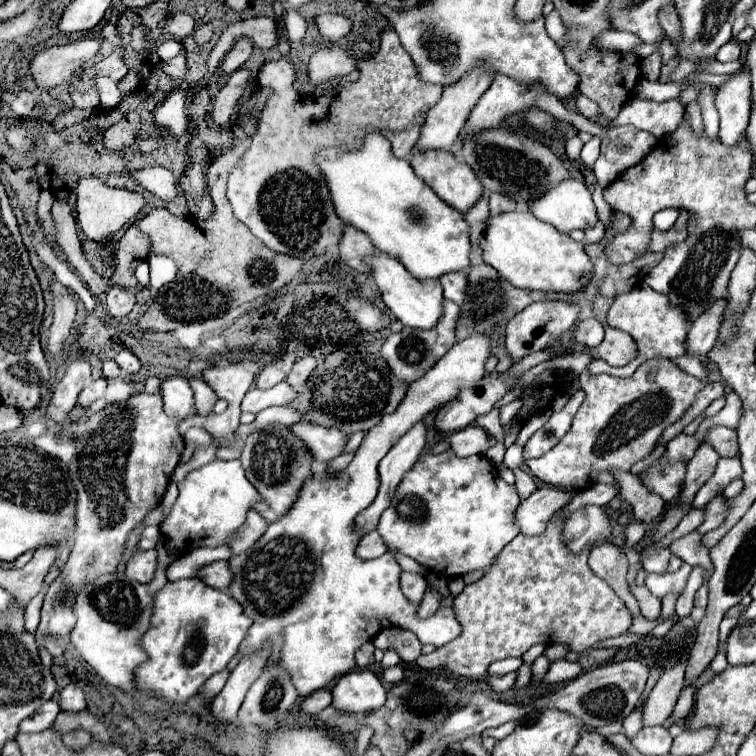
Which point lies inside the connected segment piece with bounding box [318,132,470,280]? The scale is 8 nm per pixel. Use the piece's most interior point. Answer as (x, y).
(376, 192)

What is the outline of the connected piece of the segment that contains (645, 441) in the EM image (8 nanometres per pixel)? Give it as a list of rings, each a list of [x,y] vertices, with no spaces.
[[[668,358],[646,360],[630,378],[592,376],[588,368],[578,378],[586,398],[572,420],[572,428],[550,452],[526,460],[536,478],[566,490],[590,488],[602,470],[630,470],[654,450],[662,432],[682,418],[694,402],[696,392],[704,388],[702,380],[686,374]]]

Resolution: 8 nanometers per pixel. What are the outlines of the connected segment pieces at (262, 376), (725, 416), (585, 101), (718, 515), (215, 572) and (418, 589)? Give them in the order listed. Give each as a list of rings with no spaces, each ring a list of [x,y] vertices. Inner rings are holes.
[[[270,362],[266,368],[262,368],[262,372],[258,374],[256,378],[256,388],[272,388],[276,386],[280,380],[284,380],[284,372],[278,370],[278,364],[276,362]]]
[[[730,392],[726,394],[726,406],[714,416],[714,418],[708,418],[700,424],[700,438],[706,434],[706,430],[712,426],[712,424],[722,424],[726,428],[738,428],[740,424],[740,416],[742,416],[742,400],[740,396],[736,396],[736,392]]]
[[[582,94],[576,96],[576,108],[578,108],[578,112],[584,114],[588,120],[594,120],[596,116],[600,116],[600,108],[598,108],[598,104],[596,104],[594,100],[582,96]]]
[[[714,496],[706,506],[704,506],[704,520],[698,528],[700,534],[706,534],[714,528],[718,528],[722,522],[724,522],[724,516],[726,516],[728,508],[724,504],[724,496]]]
[[[214,562],[214,564],[208,564],[206,568],[202,568],[198,578],[204,580],[210,588],[224,590],[232,582],[232,570],[228,568],[228,562]]]
[[[402,572],[400,584],[402,584],[402,592],[406,594],[408,600],[412,600],[414,604],[420,604],[422,602],[422,596],[424,596],[424,592],[428,588],[424,576],[410,574],[410,572]]]

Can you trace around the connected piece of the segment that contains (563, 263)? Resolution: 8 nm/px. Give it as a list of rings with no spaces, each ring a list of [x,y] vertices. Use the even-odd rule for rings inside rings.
[[[506,212],[488,218],[480,246],[484,262],[496,268],[508,282],[516,284],[516,288],[574,294],[584,290],[592,278],[594,264],[588,258],[584,244],[572,240],[568,234],[560,234],[550,224],[540,222],[532,212]]]

